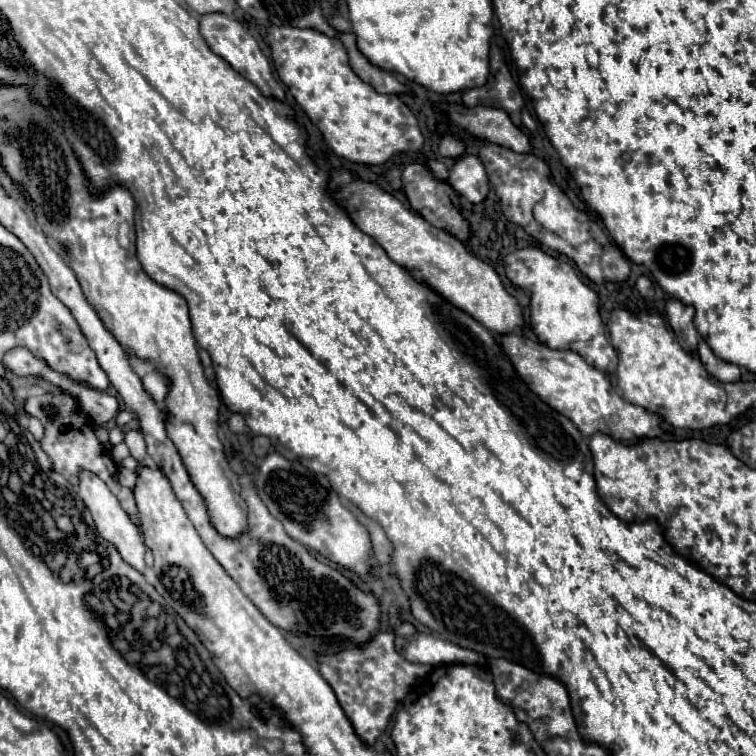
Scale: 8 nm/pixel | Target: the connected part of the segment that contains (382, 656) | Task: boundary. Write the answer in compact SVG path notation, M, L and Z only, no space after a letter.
M380 632L380 636L370 640L364 648L346 648L336 656L322 656L318 666L332 690L336 690L338 702L354 724L354 730L366 744L376 742L376 738L388 726L396 706L408 694L416 676L424 672L422 666L408 662L396 652L394 634L388 632Z

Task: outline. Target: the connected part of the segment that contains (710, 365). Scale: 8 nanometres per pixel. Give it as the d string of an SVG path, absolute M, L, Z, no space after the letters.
M700 340L698 356L700 356L704 368L708 370L708 374L714 376L718 382L738 382L740 380L740 368L720 360L704 340Z

